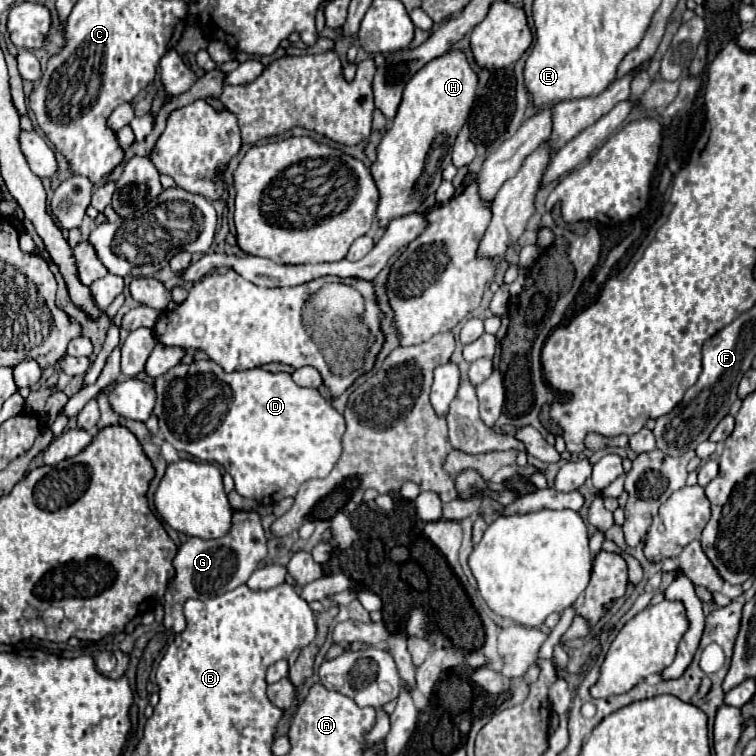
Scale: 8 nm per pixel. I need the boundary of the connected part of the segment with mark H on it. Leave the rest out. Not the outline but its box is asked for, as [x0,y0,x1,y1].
[370,49,478,227]

